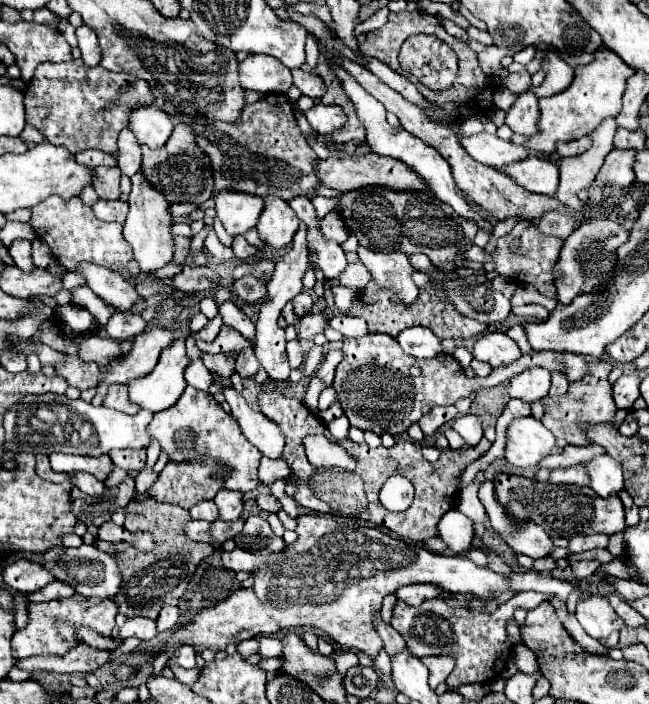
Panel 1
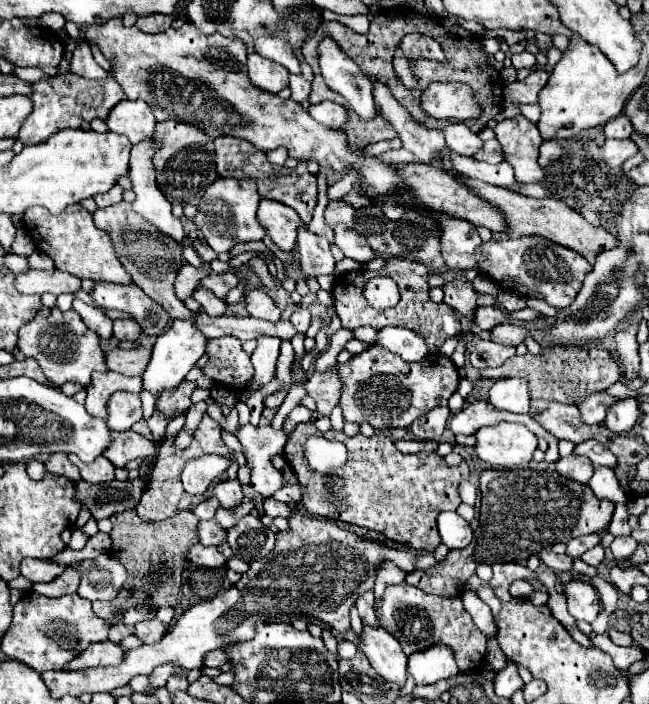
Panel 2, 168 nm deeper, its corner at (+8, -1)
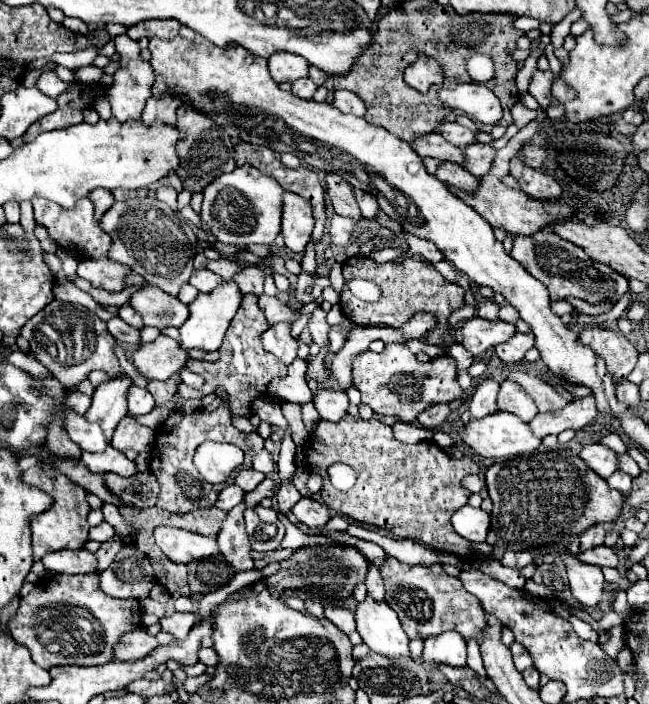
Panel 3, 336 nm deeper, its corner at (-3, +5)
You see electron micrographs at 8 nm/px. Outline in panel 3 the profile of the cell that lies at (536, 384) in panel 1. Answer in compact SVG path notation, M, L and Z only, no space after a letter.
M509 379L501 383L497 405L499 405L499 411L515 413L523 421L531 421L537 415L537 405L531 399L531 395L519 383L509 381Z

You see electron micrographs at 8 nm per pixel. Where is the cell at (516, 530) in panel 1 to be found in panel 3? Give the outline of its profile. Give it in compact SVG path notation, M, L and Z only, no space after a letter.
M601 545L601 547L595 547L595 549L589 549L589 551L581 551L575 555L581 563L587 563L587 565L607 565L607 567L615 567L617 565L617 555L613 549Z

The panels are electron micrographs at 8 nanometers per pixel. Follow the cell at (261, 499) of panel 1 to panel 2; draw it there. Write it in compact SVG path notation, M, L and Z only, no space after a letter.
M266 499L264 501L264 513L268 517L284 517L284 519L288 519L288 515L292 515L292 509L290 509L290 505L280 503L276 499Z

